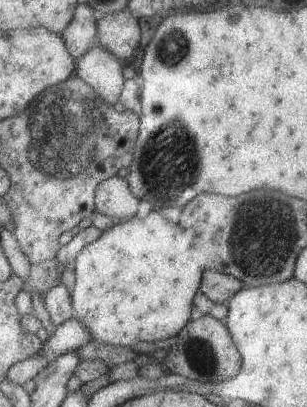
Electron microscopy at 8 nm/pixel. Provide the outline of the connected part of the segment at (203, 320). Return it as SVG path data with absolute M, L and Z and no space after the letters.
M202 315L197 320L190 319L180 333L178 341L170 347L162 367L172 374L179 374L199 383L216 383L236 377L242 368L242 359L228 329L218 319Z

